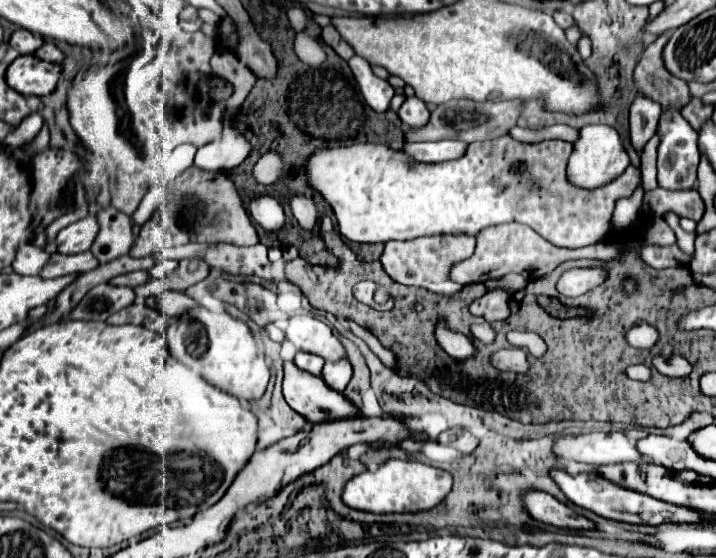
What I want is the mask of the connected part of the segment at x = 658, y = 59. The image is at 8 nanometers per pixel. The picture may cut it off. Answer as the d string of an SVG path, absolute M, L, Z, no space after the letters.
M660 36L644 50L634 70L634 84L638 88L638 94L658 102L662 110L668 110L668 106L676 106L676 110L682 110L684 102L688 102L690 98L690 92L684 80L674 78L664 68L662 48L666 40L666 36Z

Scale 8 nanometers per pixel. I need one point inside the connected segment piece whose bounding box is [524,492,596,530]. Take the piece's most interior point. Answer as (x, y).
(542, 507)

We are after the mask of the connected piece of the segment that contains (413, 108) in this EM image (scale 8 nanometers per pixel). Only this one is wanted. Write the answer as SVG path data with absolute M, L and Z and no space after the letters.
M406 98L402 108L398 110L398 116L400 120L408 126L408 128L420 128L420 126L426 126L428 124L428 118L430 118L430 112L426 108L426 104L420 100L420 98Z

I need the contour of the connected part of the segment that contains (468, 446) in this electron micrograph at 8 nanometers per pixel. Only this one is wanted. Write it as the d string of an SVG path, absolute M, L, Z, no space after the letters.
M464 432L464 434L460 434L456 440L450 438L450 440L444 440L442 444L448 444L448 446L456 448L456 450L462 452L462 454L470 454L470 452L478 446L478 438L472 436L470 432Z

